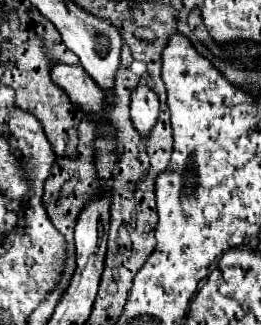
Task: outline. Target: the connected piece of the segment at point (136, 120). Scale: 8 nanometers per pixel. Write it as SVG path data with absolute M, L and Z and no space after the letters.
M137 86L131 94L131 120L143 138L153 130L159 116L159 98L147 86Z

